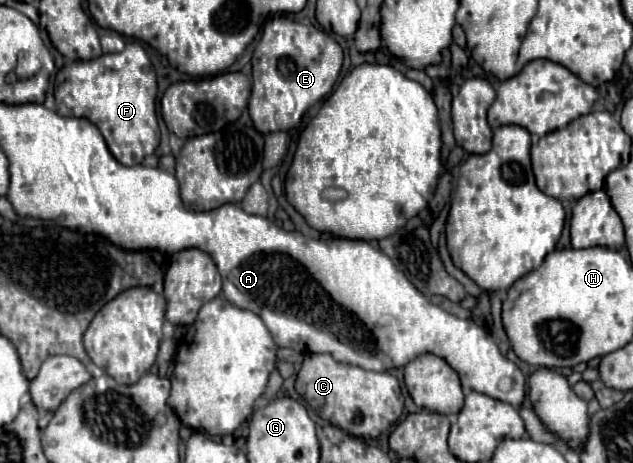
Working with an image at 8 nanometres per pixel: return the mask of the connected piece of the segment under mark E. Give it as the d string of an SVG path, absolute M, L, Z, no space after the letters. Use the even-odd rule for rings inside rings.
M286 17L270 19L252 55L252 97L248 103L254 127L260 133L290 129L302 115L326 97L342 69L342 47L322 29Z

